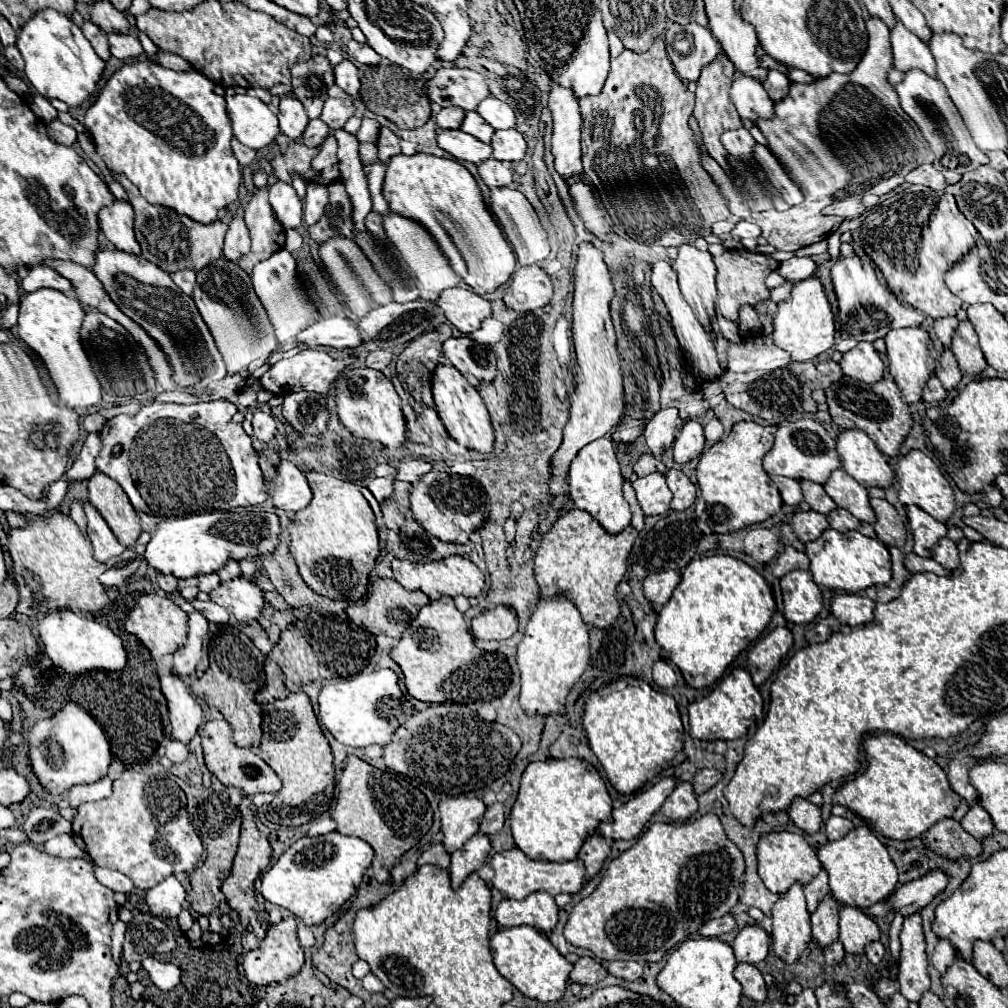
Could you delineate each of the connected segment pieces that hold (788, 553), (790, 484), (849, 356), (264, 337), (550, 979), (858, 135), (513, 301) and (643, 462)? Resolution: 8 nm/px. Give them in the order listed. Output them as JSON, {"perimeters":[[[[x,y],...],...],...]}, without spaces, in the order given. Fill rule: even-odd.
{"perimeters":[[[[783,547],[783,553],[775,559],[773,575],[783,577],[793,569],[809,569],[809,557],[793,547]]],[[[773,477],[773,483],[777,485],[783,503],[787,505],[799,505],[803,501],[803,493],[801,493],[801,485],[797,479],[787,479],[787,477]]],[[[859,343],[855,349],[847,351],[839,365],[847,377],[865,383],[877,383],[885,373],[885,365],[871,343]]],[[[221,257],[197,273],[197,285],[193,291],[193,301],[207,323],[219,353],[223,355],[229,375],[245,373],[247,365],[277,347],[273,325],[257,299],[249,275],[233,261]]],[[[527,925],[499,929],[491,937],[491,953],[499,973],[509,979],[525,997],[537,999],[541,1003],[551,1003],[563,997],[573,965],[551,945],[545,933]]],[[[875,17],[867,19],[869,41],[867,51],[855,71],[849,75],[819,77],[813,83],[791,83],[791,89],[785,99],[775,103],[775,115],[771,119],[759,119],[757,127],[767,139],[769,151],[779,159],[789,177],[801,187],[805,201],[787,211],[769,211],[763,217],[755,217],[755,223],[761,227],[761,235],[779,251],[797,251],[811,243],[823,241],[839,227],[837,217],[825,217],[821,211],[835,199],[847,195],[885,195],[895,187],[903,185],[903,177],[923,163],[933,163],[933,153],[927,141],[921,137],[917,125],[911,117],[901,109],[895,89],[887,83],[887,71],[893,67],[891,61],[891,43],[889,43],[889,27]],[[855,147],[863,147],[861,153]]],[[[539,265],[519,267],[503,289],[503,303],[513,311],[545,307],[553,297],[553,285]]],[[[641,453],[639,459],[637,459],[635,465],[633,465],[633,471],[637,473],[637,477],[643,477],[643,475],[649,475],[649,473],[653,473],[653,471],[665,473],[667,467],[665,467],[665,463],[657,461],[651,453]]]]}

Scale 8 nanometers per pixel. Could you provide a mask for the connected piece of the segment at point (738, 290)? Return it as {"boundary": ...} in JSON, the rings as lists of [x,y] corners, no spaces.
{"boundary":[[[733,251],[733,265],[737,267],[717,267],[717,303],[719,303],[719,309],[723,313],[725,319],[729,321],[737,321],[737,311],[741,305],[749,303],[749,305],[755,305],[763,299],[769,297],[769,289],[765,287],[763,279],[769,271],[775,271],[777,269],[777,261],[771,259],[771,267],[767,263],[759,263],[757,259],[751,259],[751,255],[745,255],[741,251]]]}

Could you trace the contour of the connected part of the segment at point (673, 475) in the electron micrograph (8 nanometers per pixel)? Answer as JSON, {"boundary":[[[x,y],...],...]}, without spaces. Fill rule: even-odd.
{"boundary":[[[669,469],[667,471],[667,485],[673,493],[671,509],[685,511],[695,501],[695,485],[689,481],[689,477],[681,469]]]}

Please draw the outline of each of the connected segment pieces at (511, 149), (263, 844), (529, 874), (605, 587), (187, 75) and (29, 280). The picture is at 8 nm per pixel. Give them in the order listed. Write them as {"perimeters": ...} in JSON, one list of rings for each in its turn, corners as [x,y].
{"perimeters":[[[[505,129],[505,131],[495,131],[493,141],[493,157],[499,161],[511,161],[517,163],[525,157],[525,139],[517,129]]],[[[243,797],[239,809],[241,809],[241,815],[243,815],[241,837],[239,837],[237,855],[235,855],[231,873],[229,873],[229,877],[223,881],[221,893],[225,895],[229,907],[239,913],[239,919],[241,919],[241,923],[245,925],[247,931],[263,933],[263,931],[265,931],[265,925],[261,923],[261,917],[259,917],[259,911],[257,911],[259,905],[257,905],[257,897],[255,897],[255,887],[253,887],[253,883],[255,883],[255,879],[269,867],[269,861],[271,861],[271,845],[269,845],[267,837],[255,827],[253,811],[251,811],[251,799],[249,799],[249,797]]],[[[511,849],[511,851],[495,853],[491,859],[491,867],[495,871],[491,885],[497,887],[509,899],[525,899],[533,891],[547,891],[551,895],[557,895],[557,893],[573,895],[585,887],[585,867],[583,867],[581,859],[573,859],[567,863],[533,861],[523,851]]],[[[583,509],[561,513],[553,527],[543,535],[535,553],[535,577],[541,595],[553,595],[559,589],[569,593],[585,623],[593,627],[609,627],[619,615],[617,585],[625,575],[627,557],[631,553],[637,531],[629,525],[619,535],[607,535],[603,527]]],[[[139,59],[125,63],[109,77],[95,103],[87,109],[83,121],[93,135],[97,153],[111,171],[123,173],[149,203],[175,209],[199,223],[213,223],[221,209],[233,205],[241,185],[239,161],[231,151],[233,133],[225,111],[225,99],[213,89],[215,83],[195,69],[171,71],[155,61]]],[[[35,265],[29,269],[29,275],[21,281],[21,287],[27,291],[27,293],[33,293],[41,287],[51,287],[51,289],[57,289],[61,293],[69,293],[73,287],[71,283],[61,277],[59,273],[55,273],[51,267],[47,265]]]]}

